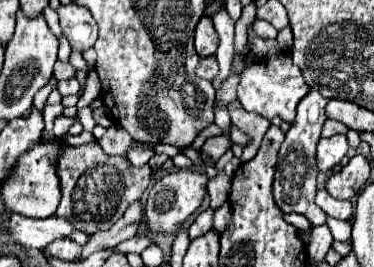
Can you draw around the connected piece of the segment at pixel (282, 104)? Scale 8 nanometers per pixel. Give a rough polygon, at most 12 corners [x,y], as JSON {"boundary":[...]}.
{"boundary":[[288,52],[244,68],[238,100],[292,126],[310,88]]}

